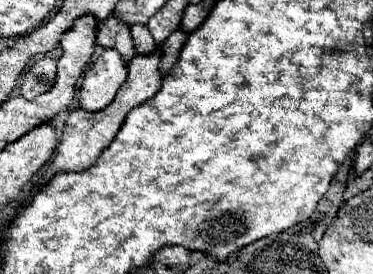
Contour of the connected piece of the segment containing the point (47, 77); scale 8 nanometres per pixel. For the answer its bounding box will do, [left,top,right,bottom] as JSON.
[22,58,56,100]

